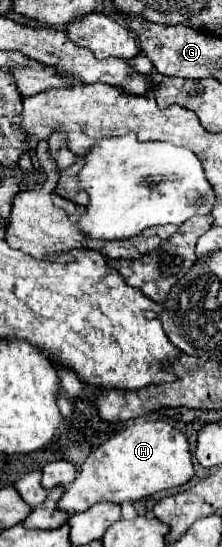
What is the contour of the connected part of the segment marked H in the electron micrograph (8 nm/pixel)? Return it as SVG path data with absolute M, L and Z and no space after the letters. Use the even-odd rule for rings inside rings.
M137 420L87 456L75 482L65 490L57 506L65 512L83 512L97 502L121 504L125 500L141 500L155 492L187 484L193 472L189 442L179 430L163 420Z

